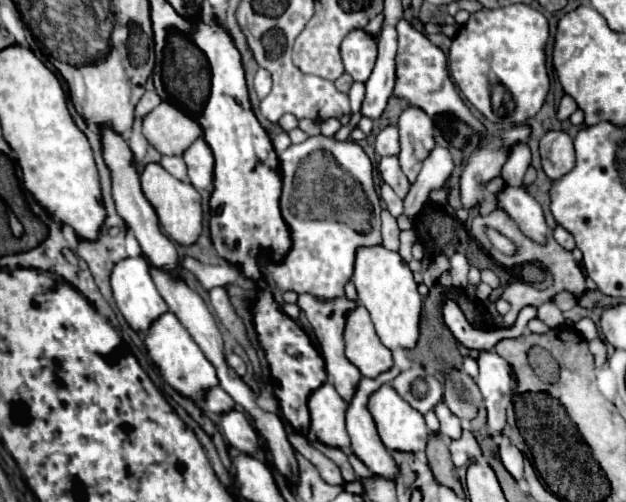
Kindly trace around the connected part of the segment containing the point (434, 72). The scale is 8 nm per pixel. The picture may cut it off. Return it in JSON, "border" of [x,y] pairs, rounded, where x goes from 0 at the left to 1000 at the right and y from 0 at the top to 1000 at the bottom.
{"border":[[[639,38],[639,46],[636,46],[636,114],[633,114],[633,173],[629,173],[629,189],[645,193],[652,205],[677,217],[684,229],[722,225],[738,245],[751,249],[757,261],[764,261],[764,265],[776,261],[776,253],[751,225],[744,205],[735,197],[725,165],[719,161],[712,110],[696,90],[690,90],[681,78],[681,70],[665,62],[645,38]]]}

